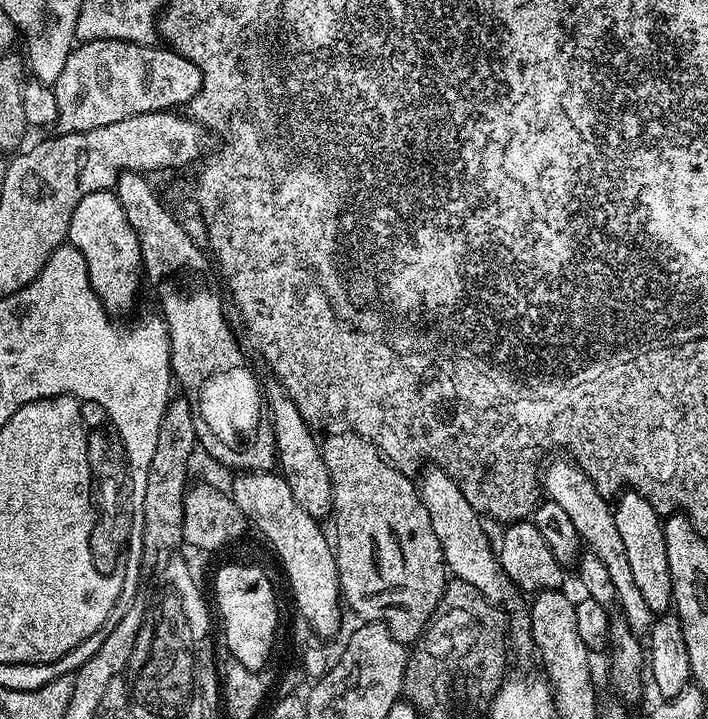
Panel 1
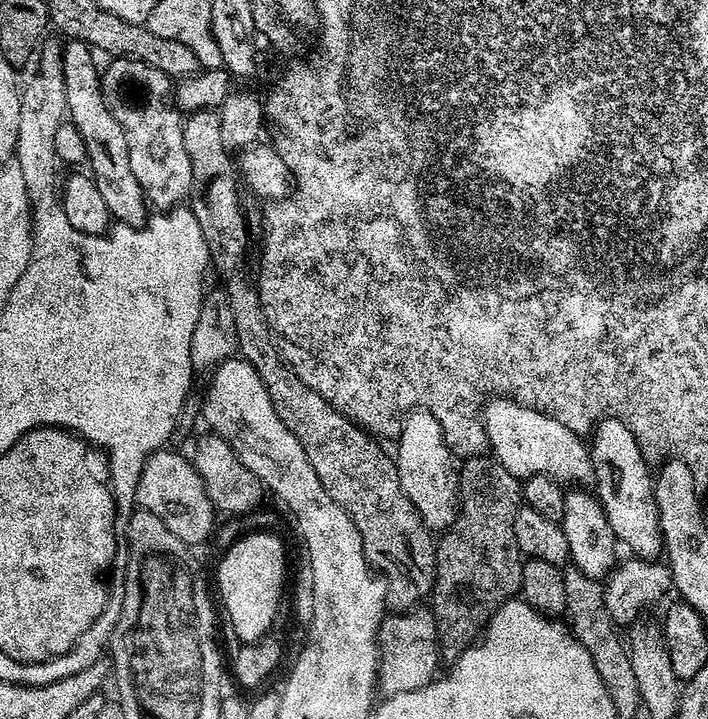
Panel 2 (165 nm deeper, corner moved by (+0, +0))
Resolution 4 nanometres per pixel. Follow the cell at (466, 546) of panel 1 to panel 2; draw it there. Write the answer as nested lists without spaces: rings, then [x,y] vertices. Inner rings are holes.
[[[423,410],[409,412],[400,425],[398,443],[400,445],[394,451],[394,459],[406,498],[410,498],[428,529],[446,530],[456,520],[458,472],[454,464],[452,468],[454,457],[444,440],[444,431],[438,418],[434,418],[432,412]]]

